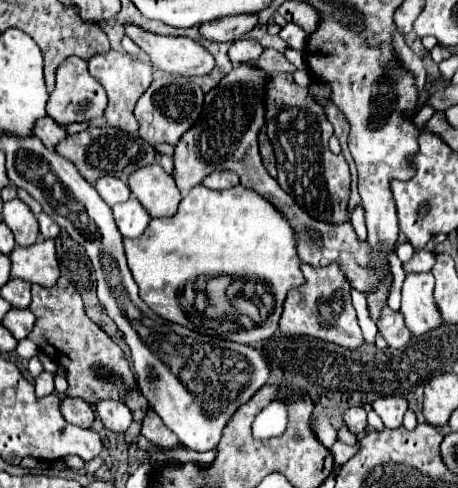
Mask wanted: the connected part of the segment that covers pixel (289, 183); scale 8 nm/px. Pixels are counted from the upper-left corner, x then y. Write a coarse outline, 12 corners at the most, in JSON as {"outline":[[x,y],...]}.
{"outline":[[289,73],[265,87],[277,183],[313,219],[347,223],[349,165]]}

